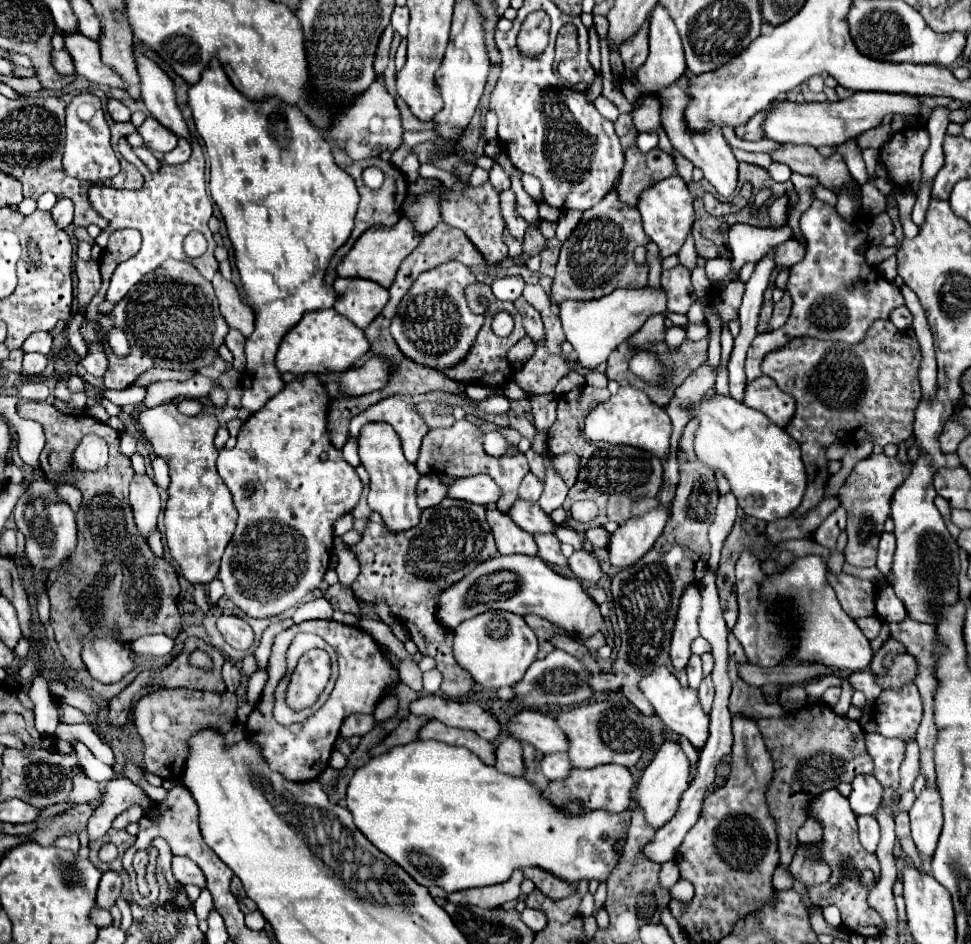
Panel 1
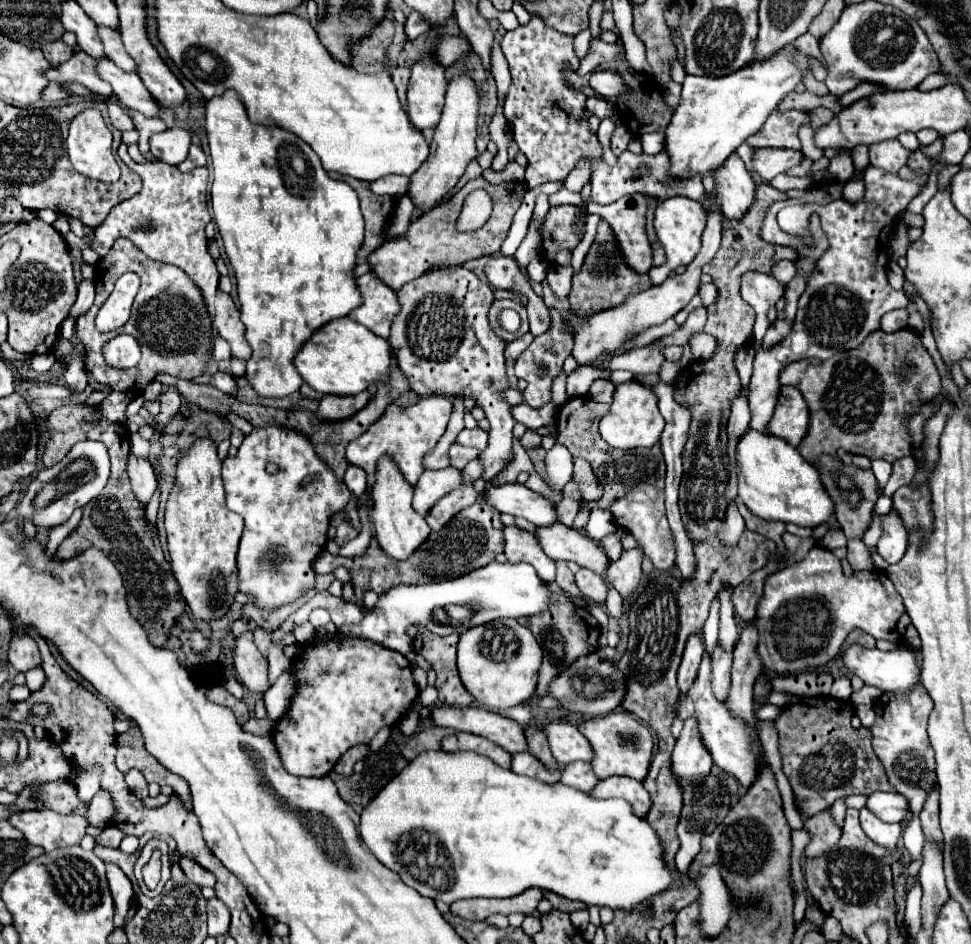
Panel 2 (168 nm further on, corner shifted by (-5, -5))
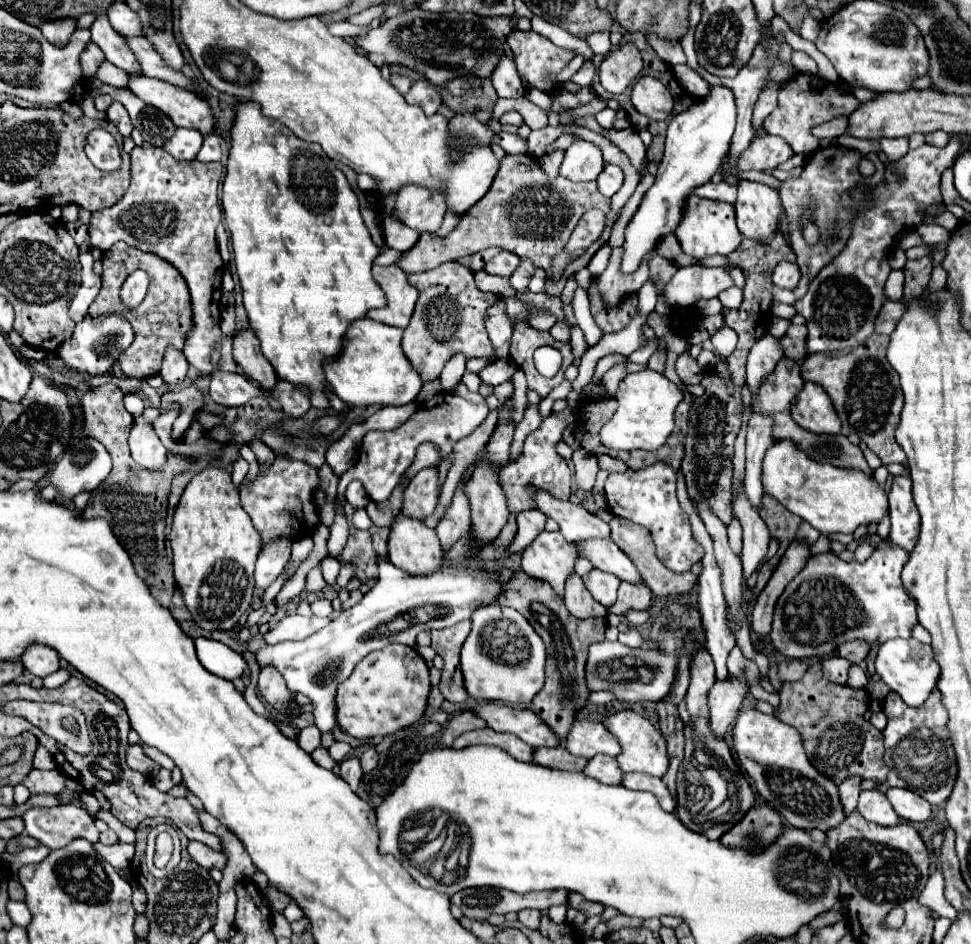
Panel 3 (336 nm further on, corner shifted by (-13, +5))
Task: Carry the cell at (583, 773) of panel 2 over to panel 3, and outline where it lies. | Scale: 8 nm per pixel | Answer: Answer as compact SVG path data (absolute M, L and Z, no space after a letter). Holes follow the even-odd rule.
M595 755L593 759L589 759L583 773L607 785L617 785L621 783L621 777L623 777L623 771L617 767L615 757L609 757L609 755Z

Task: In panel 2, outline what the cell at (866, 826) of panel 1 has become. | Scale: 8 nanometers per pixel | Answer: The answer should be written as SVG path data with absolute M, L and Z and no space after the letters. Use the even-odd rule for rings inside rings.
M863 807L859 811L859 821L861 821L861 827L871 841L875 841L887 849L897 847L897 841L899 841L901 831L903 831L903 827L899 823L883 823L879 817L869 813L867 807Z

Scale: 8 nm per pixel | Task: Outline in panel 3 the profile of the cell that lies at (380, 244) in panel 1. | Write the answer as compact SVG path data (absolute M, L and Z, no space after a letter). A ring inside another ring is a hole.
M507 155L501 161L499 173L493 179L491 189L487 195L477 201L457 223L457 227L447 237L437 237L431 233L423 233L415 247L401 253L397 265L401 271L409 273L421 273L439 267L445 261L459 261L463 257L471 257L487 247L501 247L505 251L513 251L519 257L531 257L535 267L543 267L549 273L549 285L545 287L545 293L549 295L561 295L565 287L565 275L573 275L579 269L583 269L593 253L609 239L611 227L615 223L617 215L609 213L609 199L605 199L599 191L595 181L591 183L573 183L569 179L557 177L555 181L549 181L543 173L539 161L533 155ZM589 209L601 209L607 213L607 225L605 225L605 239L597 239L595 247L589 247L585 255L575 259L565 267L565 273L561 279L553 279L551 265L553 257L561 253L569 241L571 231L575 229L581 215Z

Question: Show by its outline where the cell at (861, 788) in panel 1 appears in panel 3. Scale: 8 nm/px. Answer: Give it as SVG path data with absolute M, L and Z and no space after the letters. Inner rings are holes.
M891 787L887 789L887 799L893 805L895 813L905 819L905 821L925 821L931 817L931 805L925 803L925 799L921 799L917 793L909 791L909 789L897 789Z

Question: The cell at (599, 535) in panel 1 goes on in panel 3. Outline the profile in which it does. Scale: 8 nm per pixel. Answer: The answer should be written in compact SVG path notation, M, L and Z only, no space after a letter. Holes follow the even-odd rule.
M613 517L609 521L609 527L611 527L611 539L619 545L619 549L633 561L633 565L639 569L641 577L647 581L647 585L651 587L651 591L655 595L685 595L693 589L695 581L697 581L697 575L693 575L691 571L685 571L685 573L675 573L675 571L669 571L655 555L655 547L653 547L653 539L649 535L649 531L641 525L635 525L635 523L629 523L627 519L621 519L621 517Z

